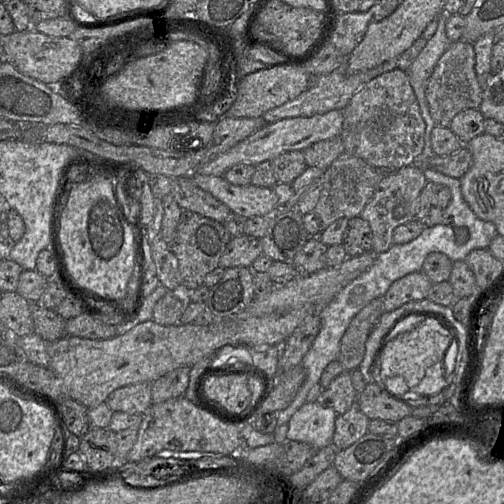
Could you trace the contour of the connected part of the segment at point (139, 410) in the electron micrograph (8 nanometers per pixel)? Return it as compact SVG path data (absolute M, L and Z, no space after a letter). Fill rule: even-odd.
M142 382L116 389L105 402L113 412L144 414L153 404L151 384Z

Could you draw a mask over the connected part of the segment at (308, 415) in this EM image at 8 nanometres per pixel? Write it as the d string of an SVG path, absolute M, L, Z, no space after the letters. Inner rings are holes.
M320 402L305 403L288 422L287 440L319 450L332 446L337 413Z

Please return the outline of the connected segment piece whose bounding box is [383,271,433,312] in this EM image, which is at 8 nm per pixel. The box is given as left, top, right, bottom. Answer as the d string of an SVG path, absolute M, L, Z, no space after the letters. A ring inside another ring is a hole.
M422 271L396 280L383 296L384 311L391 312L408 302L427 298L432 285Z

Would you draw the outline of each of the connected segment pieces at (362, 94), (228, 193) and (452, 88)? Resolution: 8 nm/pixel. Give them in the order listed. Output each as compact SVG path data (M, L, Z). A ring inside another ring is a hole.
M394 69L372 79L353 95L343 111L345 151L380 171L393 172L412 165L422 153L426 124L406 71Z
M191 173L194 183L211 193L232 212L245 218L271 216L277 203L273 187L260 187L253 184L234 185L224 176Z
M462 40L450 43L433 69L426 86L425 96L431 117L440 127L449 127L452 119L463 110L479 109L483 100L483 89L475 71L473 43Z

